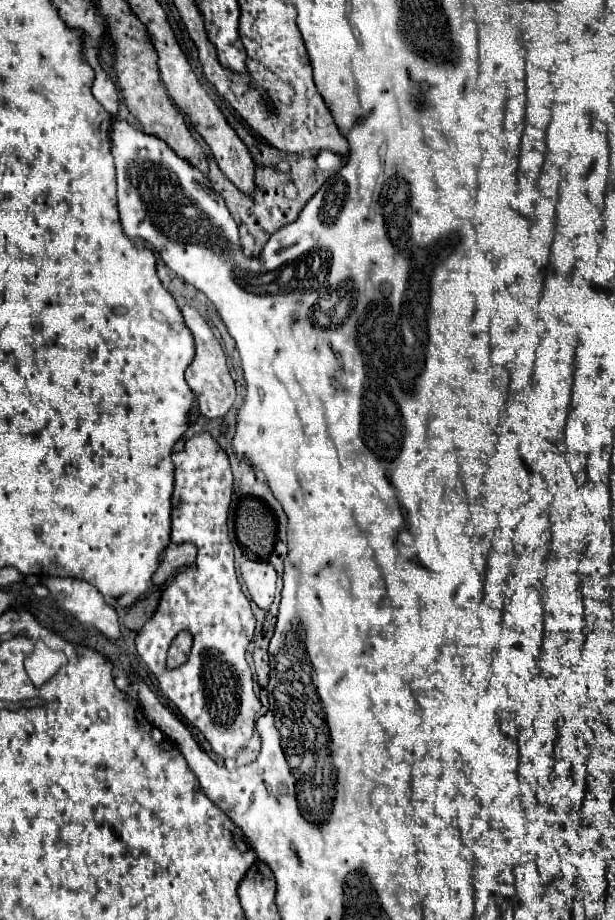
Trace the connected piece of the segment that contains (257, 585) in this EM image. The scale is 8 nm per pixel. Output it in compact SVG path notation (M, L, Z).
M244 561L240 565L242 577L246 581L246 587L250 591L252 601L268 611L272 601L274 601L274 589L276 589L276 571L270 563L260 563L260 561Z

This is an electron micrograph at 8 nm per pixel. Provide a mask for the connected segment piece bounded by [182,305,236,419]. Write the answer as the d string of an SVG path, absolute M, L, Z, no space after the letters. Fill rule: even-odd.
M190 305L182 307L182 315L184 315L184 321L186 321L186 325L192 331L194 341L196 341L196 357L190 363L190 367L186 369L186 383L194 391L202 415L206 415L210 419L212 417L224 417L230 411L230 407L234 405L236 385L234 385L234 379L230 377L222 345L214 337L214 333L212 333L210 325L206 323L206 319L194 307L190 307Z

